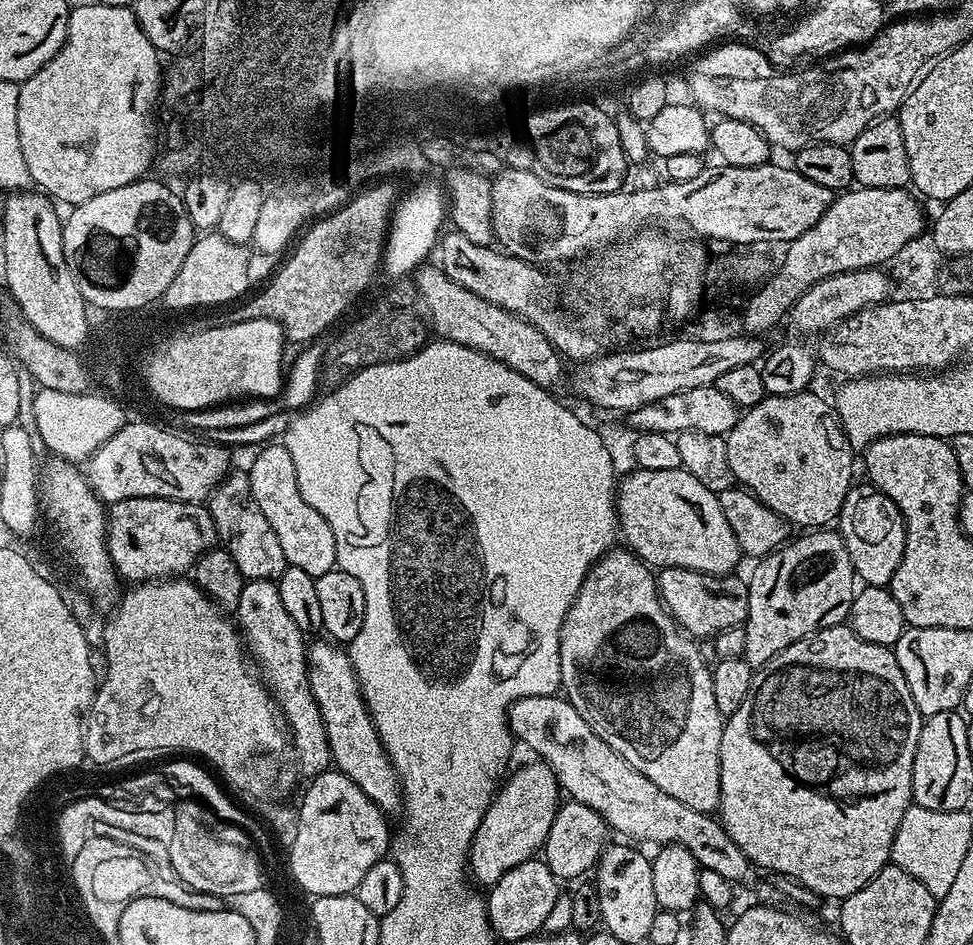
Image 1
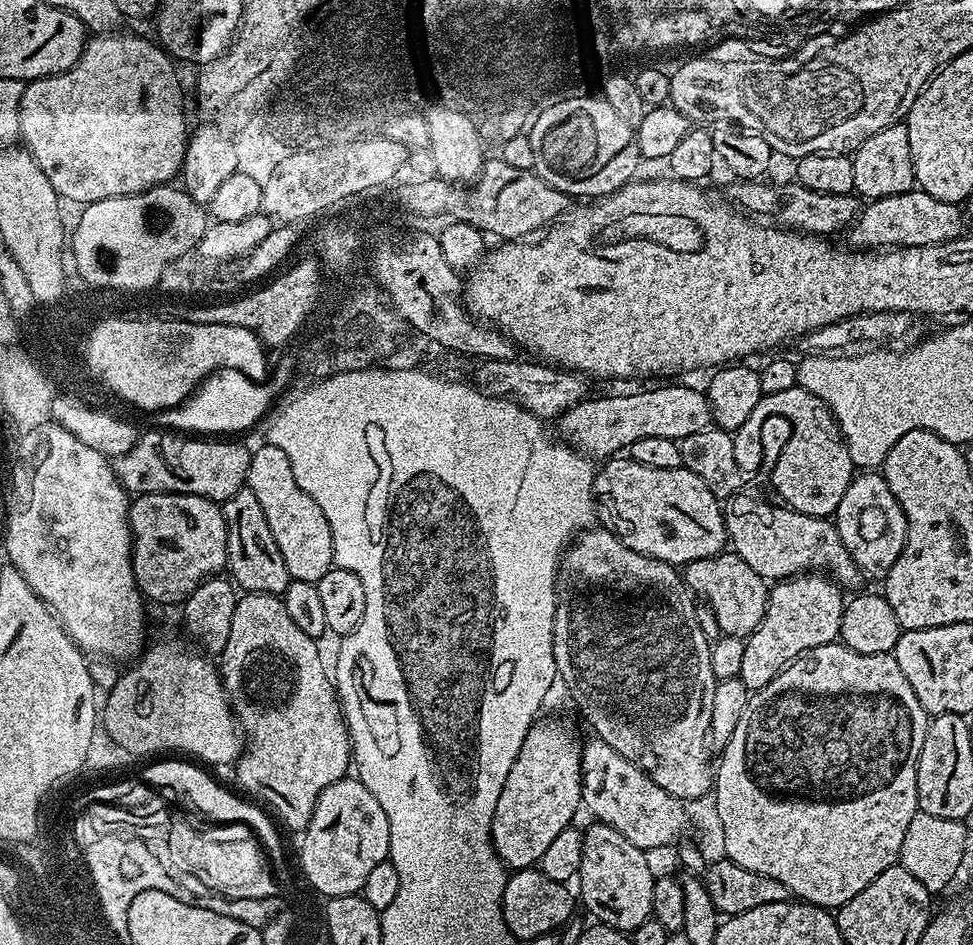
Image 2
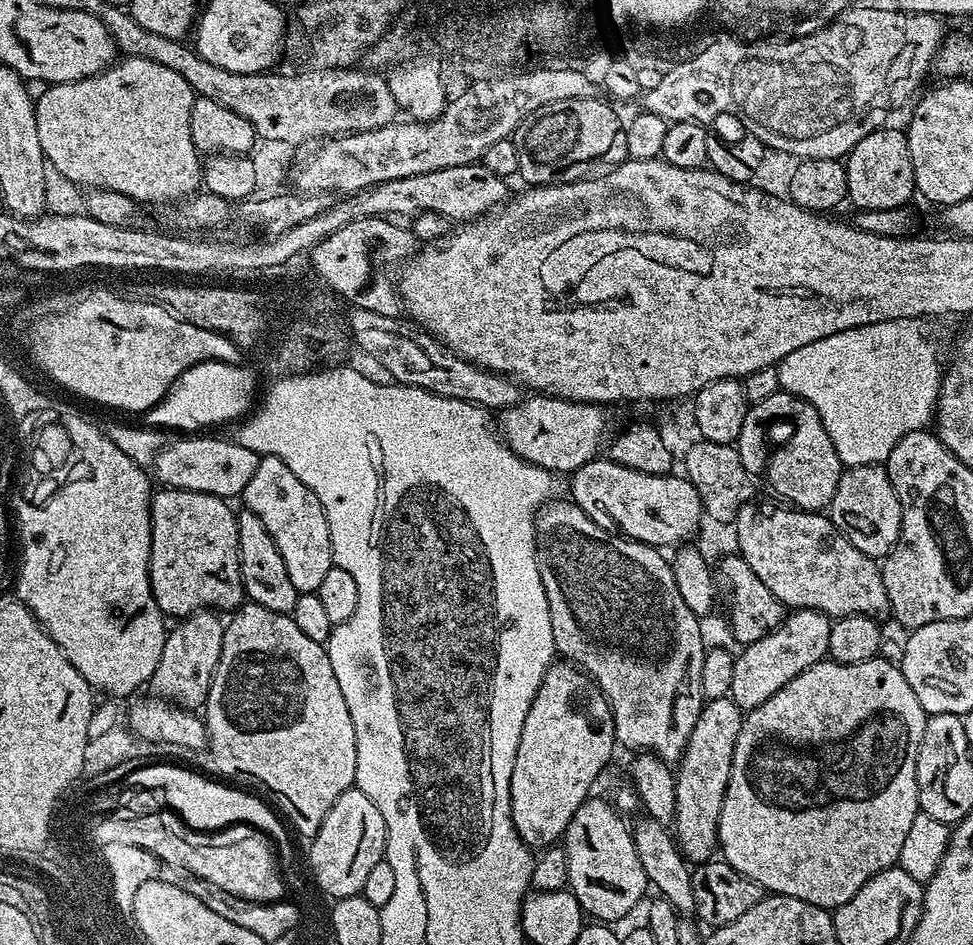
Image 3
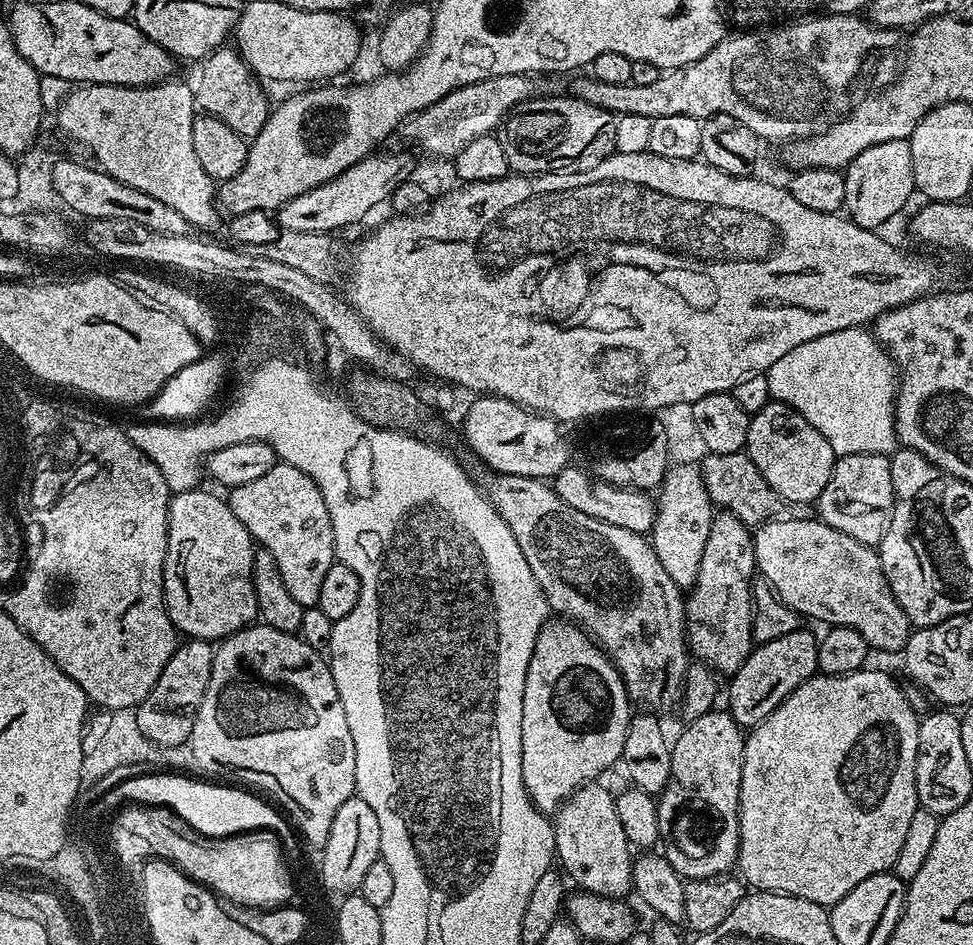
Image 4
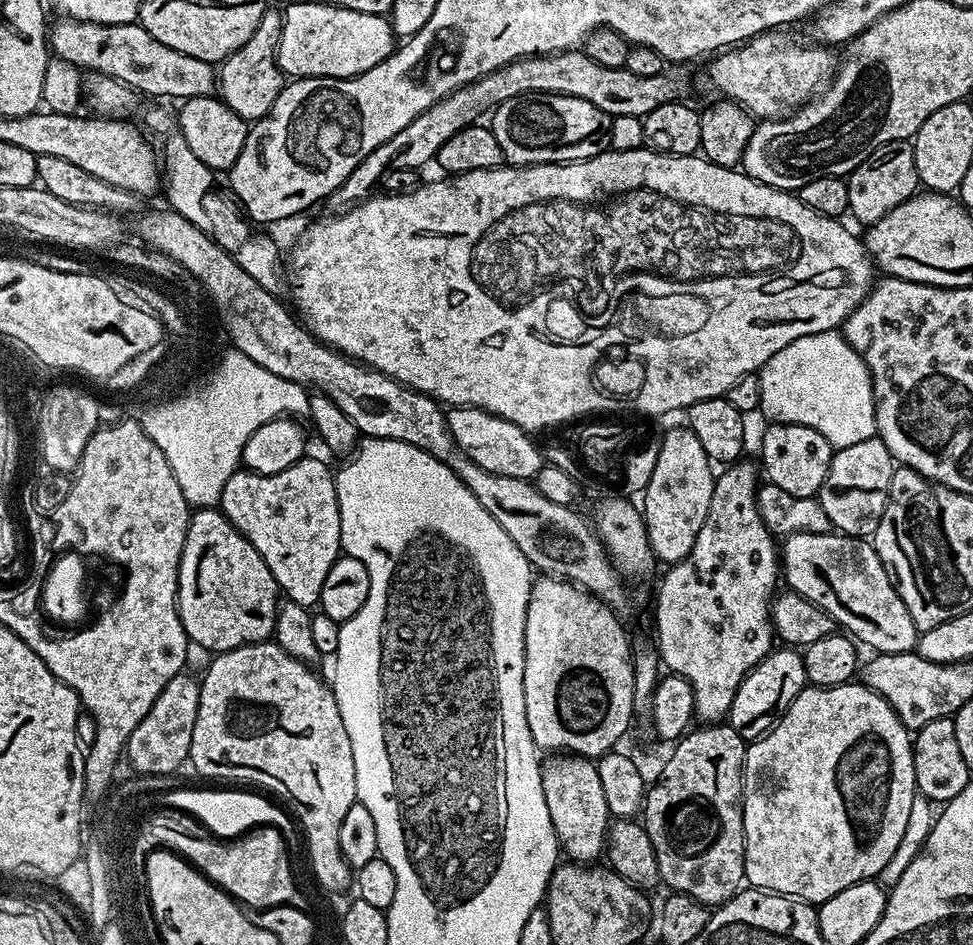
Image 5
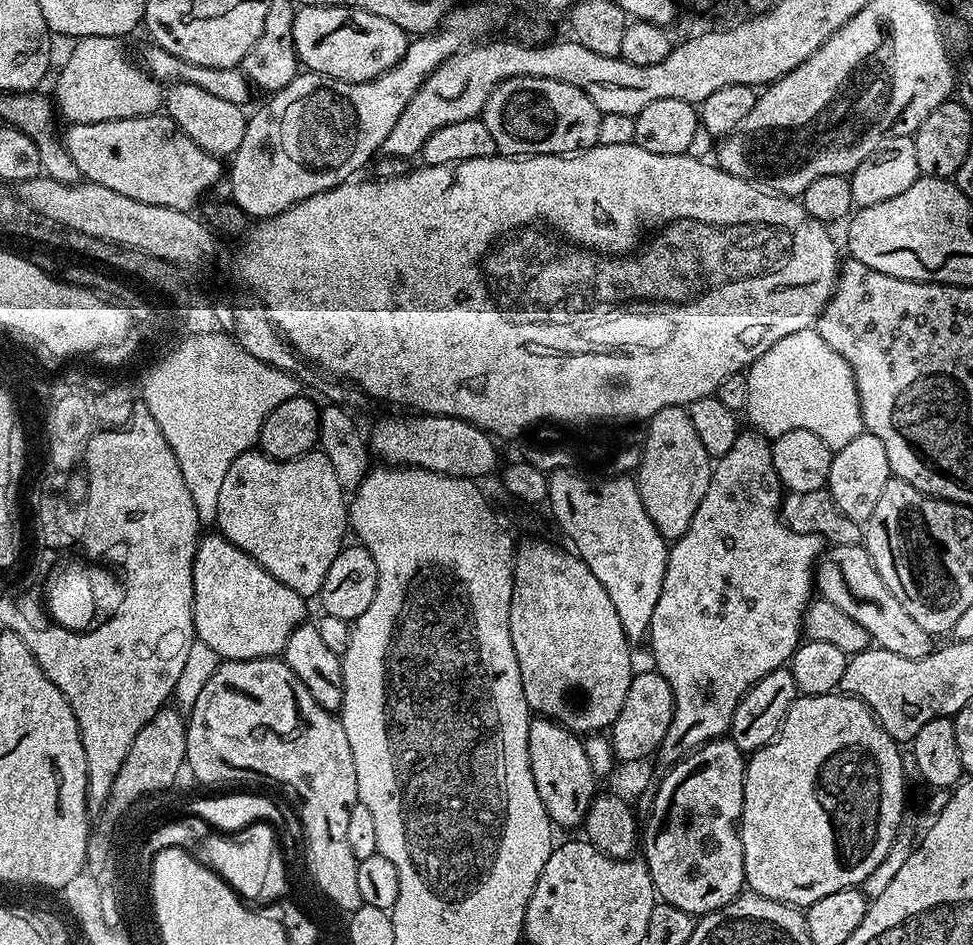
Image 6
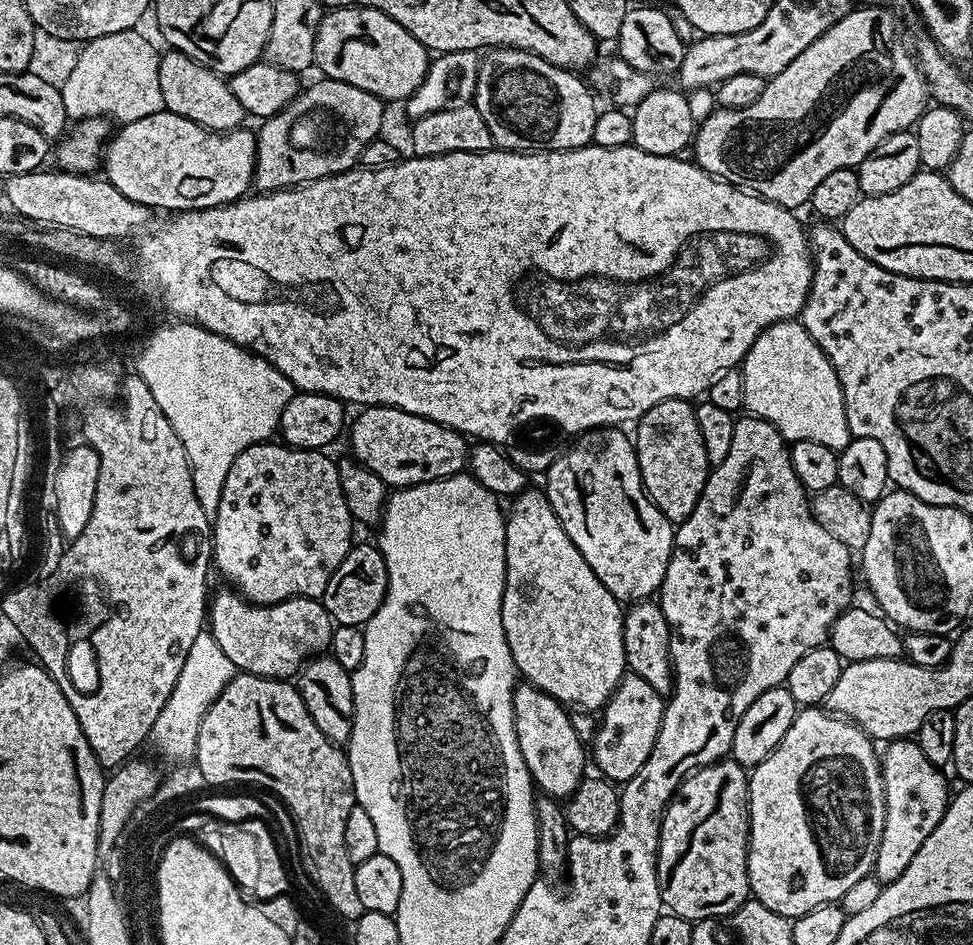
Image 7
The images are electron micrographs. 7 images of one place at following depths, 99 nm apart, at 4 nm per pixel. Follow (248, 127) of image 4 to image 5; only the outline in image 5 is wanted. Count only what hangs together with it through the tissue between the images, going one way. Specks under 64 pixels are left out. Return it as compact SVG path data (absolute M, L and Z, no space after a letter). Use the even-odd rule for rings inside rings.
M265 7L262 22L258 22L258 30L246 38L246 42L234 54L230 54L218 65L218 96L234 114L243 120L255 122L267 116L270 106L274 106L274 98L283 90L286 77L280 71L276 55L278 42L282 38L283 11L278 7Z

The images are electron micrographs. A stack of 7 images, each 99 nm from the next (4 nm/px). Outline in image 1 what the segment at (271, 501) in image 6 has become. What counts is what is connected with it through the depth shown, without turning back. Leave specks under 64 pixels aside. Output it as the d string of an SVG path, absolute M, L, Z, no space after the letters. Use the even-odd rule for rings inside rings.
M269 442L257 452L260 453L253 458L252 465L247 465L246 468L250 478L250 490L254 490L254 502L258 502L263 516L270 522L274 535L278 537L278 542L282 545L282 554L286 554L286 562L304 570L312 577L326 574L336 567L334 530L330 530L330 522L326 522L326 518L322 518L322 514L318 514L318 510L314 510L314 506L306 502L306 498L302 498L302 490L298 490L298 474L294 470L294 458L290 458L290 450L286 450L283 443Z

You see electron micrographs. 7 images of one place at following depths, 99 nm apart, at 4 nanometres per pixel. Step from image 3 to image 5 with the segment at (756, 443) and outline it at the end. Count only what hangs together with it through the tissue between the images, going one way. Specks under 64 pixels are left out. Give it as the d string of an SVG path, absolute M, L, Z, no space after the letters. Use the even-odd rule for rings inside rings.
M772 422L767 427L764 437L760 440L760 456L764 459L764 468L762 464L763 475L765 472L768 475L765 477L771 483L782 486L782 490L787 490L788 493L795 496L816 496L830 470L830 462L834 451L826 442L826 438L822 438L822 434L818 434L818 430L810 430L810 426L802 426L801 424Z

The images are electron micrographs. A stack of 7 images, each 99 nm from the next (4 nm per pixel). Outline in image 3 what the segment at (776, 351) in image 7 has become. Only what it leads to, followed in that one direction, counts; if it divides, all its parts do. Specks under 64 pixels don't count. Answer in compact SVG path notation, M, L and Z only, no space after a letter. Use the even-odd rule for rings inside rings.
M898 318L863 324L830 334L830 338L818 338L818 342L802 346L794 350L794 354L786 354L786 358L780 361L781 389L801 396L810 402L810 406L814 406L814 410L818 410L818 418L822 418L822 426L826 426L830 442L834 442L841 465L850 468L867 464L883 465L900 439L911 432L927 429L933 423L936 399L940 396L942 363L940 348L928 333L928 324L929 321L924 318Z

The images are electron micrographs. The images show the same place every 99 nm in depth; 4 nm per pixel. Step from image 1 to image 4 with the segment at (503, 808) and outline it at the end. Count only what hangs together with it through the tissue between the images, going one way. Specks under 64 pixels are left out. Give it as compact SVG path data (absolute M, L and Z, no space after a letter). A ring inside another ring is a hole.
M552 618L545 623L540 629L534 654L530 658L530 666L526 670L526 686L522 694L522 782L528 791L528 797L531 798L532 804L537 812L552 814L559 809L568 797L573 796L583 784L593 783L600 775L611 766L612 763L619 761L624 755L624 743L628 733L628 724L634 715L633 705L628 698L628 691L624 685L624 680L620 676L612 659L600 649L600 645L575 622L569 622L564 618Z

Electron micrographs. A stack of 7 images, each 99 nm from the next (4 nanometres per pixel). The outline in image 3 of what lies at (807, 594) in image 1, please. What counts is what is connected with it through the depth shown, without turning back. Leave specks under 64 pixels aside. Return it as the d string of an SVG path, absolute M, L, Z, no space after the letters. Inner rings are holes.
M809 608L789 611L770 634L739 649L734 662L734 682L730 693L732 701L742 710L751 710L762 706L766 698L774 698L774 694L778 694L786 682L798 678L802 670L810 670L810 666L828 656L831 629L832 620L822 612Z

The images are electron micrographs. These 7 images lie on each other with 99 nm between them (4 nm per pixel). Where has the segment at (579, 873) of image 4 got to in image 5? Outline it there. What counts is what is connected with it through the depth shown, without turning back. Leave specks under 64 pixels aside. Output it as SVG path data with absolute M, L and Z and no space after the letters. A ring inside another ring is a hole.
M556 754L542 764L542 794L546 794L546 806L550 809L550 822L554 822L556 841L563 855L572 862L596 862L606 848L610 817L606 797L602 795L601 779L591 759L571 754Z

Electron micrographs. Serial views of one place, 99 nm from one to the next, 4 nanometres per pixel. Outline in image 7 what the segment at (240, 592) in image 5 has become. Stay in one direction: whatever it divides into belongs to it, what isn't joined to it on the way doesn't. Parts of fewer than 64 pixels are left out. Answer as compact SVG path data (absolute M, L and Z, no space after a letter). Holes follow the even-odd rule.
M227 591L211 597L206 624L214 642L240 672L291 681L313 656L329 651L334 621L319 599L295 596L277 604L250 604L239 592Z

